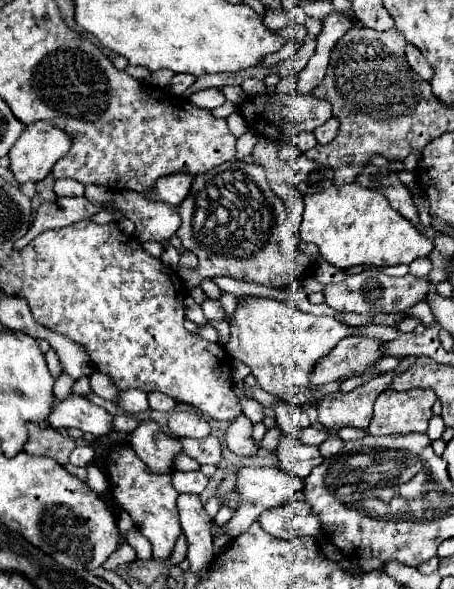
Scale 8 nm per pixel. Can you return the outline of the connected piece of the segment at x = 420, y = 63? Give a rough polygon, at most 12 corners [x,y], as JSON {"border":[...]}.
{"border":[[406,46],[406,60],[412,70],[432,80],[434,70],[416,46]]}

